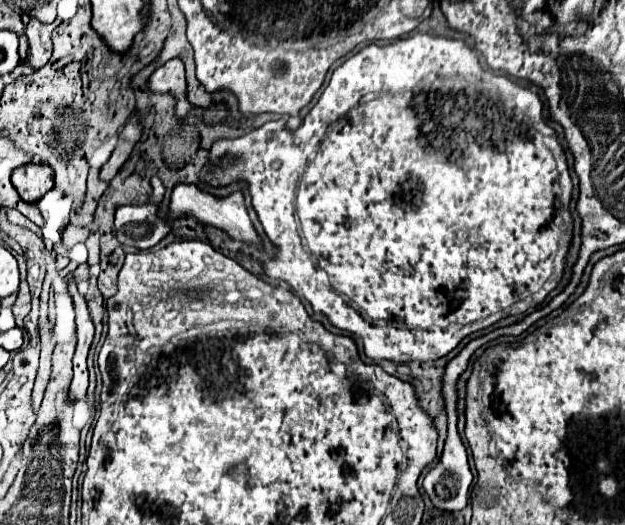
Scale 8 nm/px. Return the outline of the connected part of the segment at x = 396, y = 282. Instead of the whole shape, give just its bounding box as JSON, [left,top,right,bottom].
[201,18,573,363]

